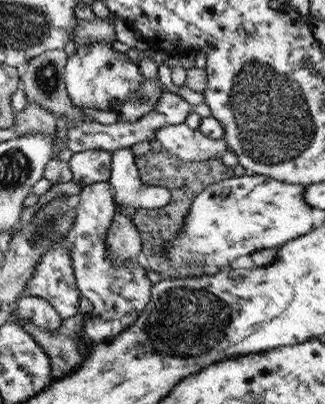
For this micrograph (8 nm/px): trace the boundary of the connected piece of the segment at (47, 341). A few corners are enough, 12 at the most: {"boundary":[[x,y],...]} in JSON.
{"boundary":[[21,327],[47,354],[53,379],[70,374],[86,357],[64,329]]}

